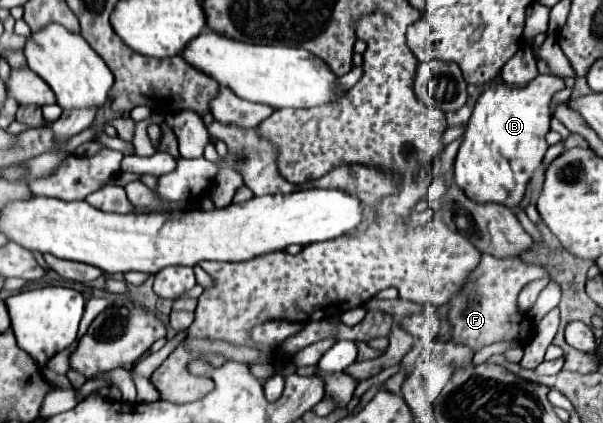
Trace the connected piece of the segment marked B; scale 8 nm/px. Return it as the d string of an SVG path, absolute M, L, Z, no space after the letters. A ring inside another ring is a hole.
M539 75L535 77L527 87L517 89L517 87L507 87L503 81L495 81L493 85L489 85L475 109L473 115L467 123L465 135L463 135L463 143L457 151L455 163L453 163L453 177L455 177L455 185L459 185L459 189L469 197L475 199L479 203L501 203L509 209L519 207L519 203L523 201L525 189L529 179L533 177L533 173L541 167L545 151L547 151L547 143L545 143L545 135L549 133L549 101L553 97L555 91L563 89L563 81L559 77L551 77L551 75Z

